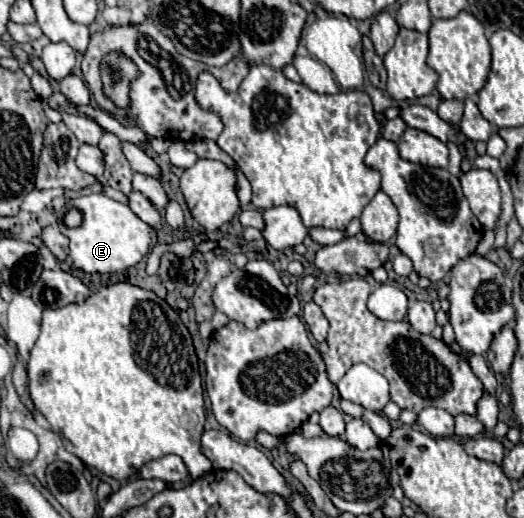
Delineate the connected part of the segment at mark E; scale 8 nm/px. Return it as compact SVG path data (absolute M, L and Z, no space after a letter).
M106 194L78 196L68 202L68 208L78 208L82 224L68 228L60 224L60 232L70 240L70 258L76 268L88 274L114 274L136 266L150 248L150 226L142 222L126 204L108 198Z

